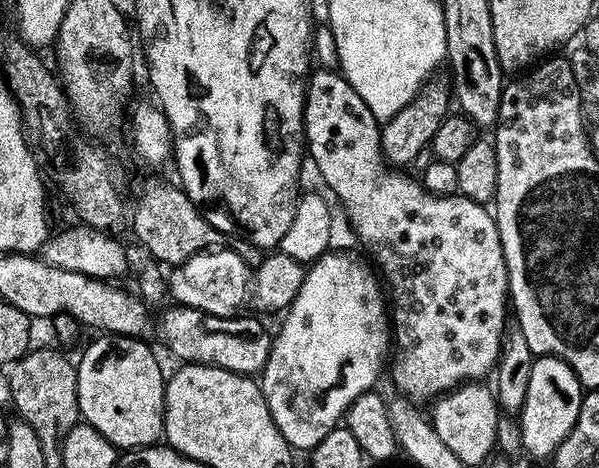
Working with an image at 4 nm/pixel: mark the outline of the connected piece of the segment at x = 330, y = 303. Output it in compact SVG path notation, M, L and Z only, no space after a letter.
M334 251L323 253L321 257L307 268L306 278L300 287L300 295L296 295L296 299L291 303L289 309L285 310L283 317L286 318L283 319L278 333L276 329L276 332L273 334L268 363L262 368L260 374L260 384L264 399L268 403L268 411L276 423L280 435L284 435L284 439L290 444L291 450L299 451L298 449L306 449L305 451L313 451L320 443L320 439L324 439L324 435L328 435L332 430L339 428L340 422L345 418L350 404L356 399L360 399L360 395L371 392L377 386L374 384L377 383L378 376L382 373L382 364L385 361L387 364L388 350L392 345L392 325L388 320L388 305L384 300L383 290L382 293L378 290L380 281L376 276L375 270L365 260L363 261L354 253L334 253Z

